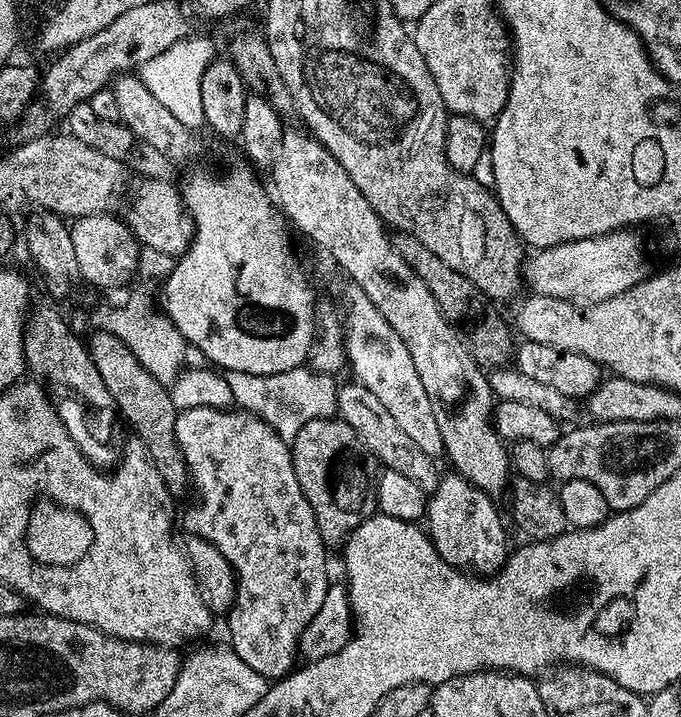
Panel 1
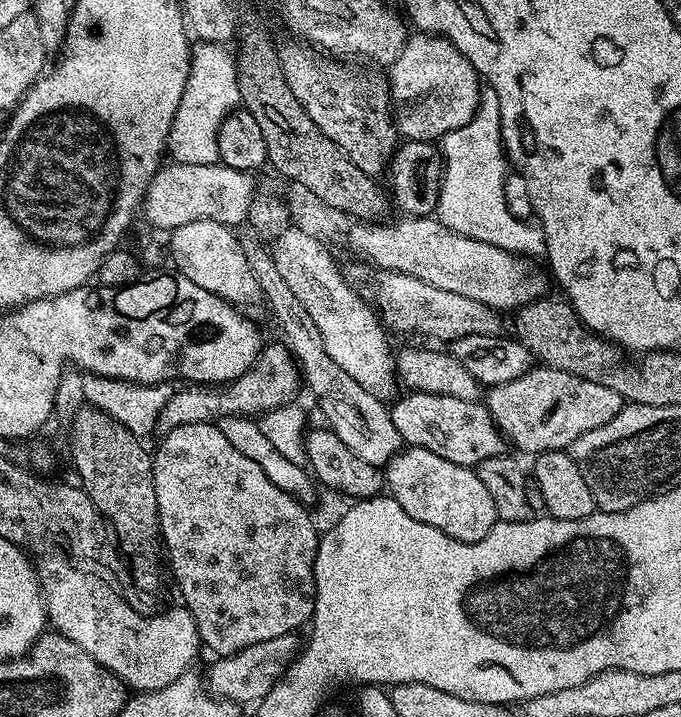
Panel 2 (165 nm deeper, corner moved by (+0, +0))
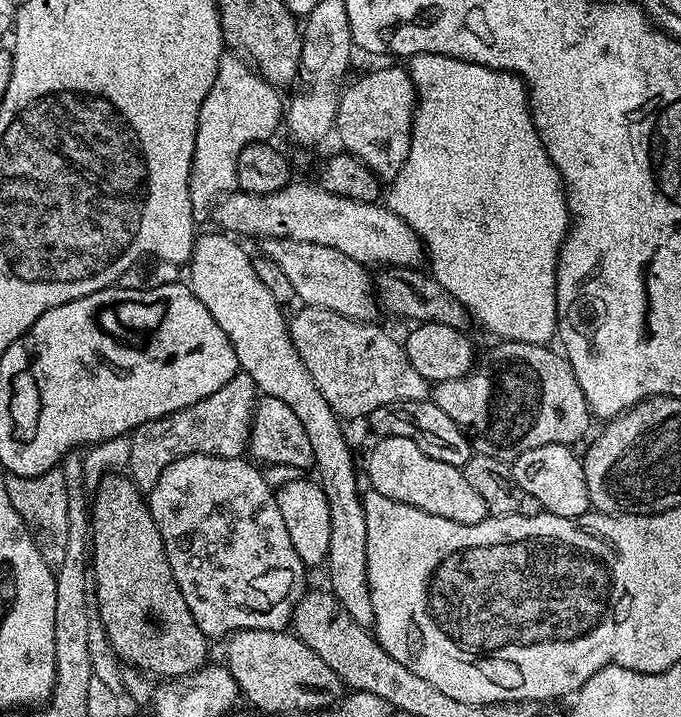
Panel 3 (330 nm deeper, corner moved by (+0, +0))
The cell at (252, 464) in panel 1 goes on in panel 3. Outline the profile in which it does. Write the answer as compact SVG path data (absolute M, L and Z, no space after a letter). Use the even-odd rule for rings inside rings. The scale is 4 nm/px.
M192 453L166 466L146 496L148 509L166 546L170 570L174 570L174 582L178 582L182 598L186 598L194 622L198 622L198 630L209 638L227 638L242 630L287 629L292 611L306 591L306 565L298 558L294 542L290 542L273 485L268 485L259 470L255 463L241 457Z

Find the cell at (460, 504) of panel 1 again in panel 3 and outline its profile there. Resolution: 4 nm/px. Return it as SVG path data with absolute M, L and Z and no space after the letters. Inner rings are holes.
M381 436L368 452L368 480L371 491L382 494L399 504L414 506L431 516L446 518L459 524L481 524L490 513L486 501L466 482L461 469L450 462L438 462L430 458L422 446L410 442L410 438Z

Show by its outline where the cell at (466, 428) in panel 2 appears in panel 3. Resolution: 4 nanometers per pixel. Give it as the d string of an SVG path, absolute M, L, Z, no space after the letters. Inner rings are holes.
M431 398L427 400L406 400L390 402L390 406L378 406L366 417L366 424L376 431L377 437L393 436L394 438L410 438L430 454L430 458L438 458L438 462L450 462L450 466L463 469L466 461L474 455L471 440L456 425L454 418L442 414Z

